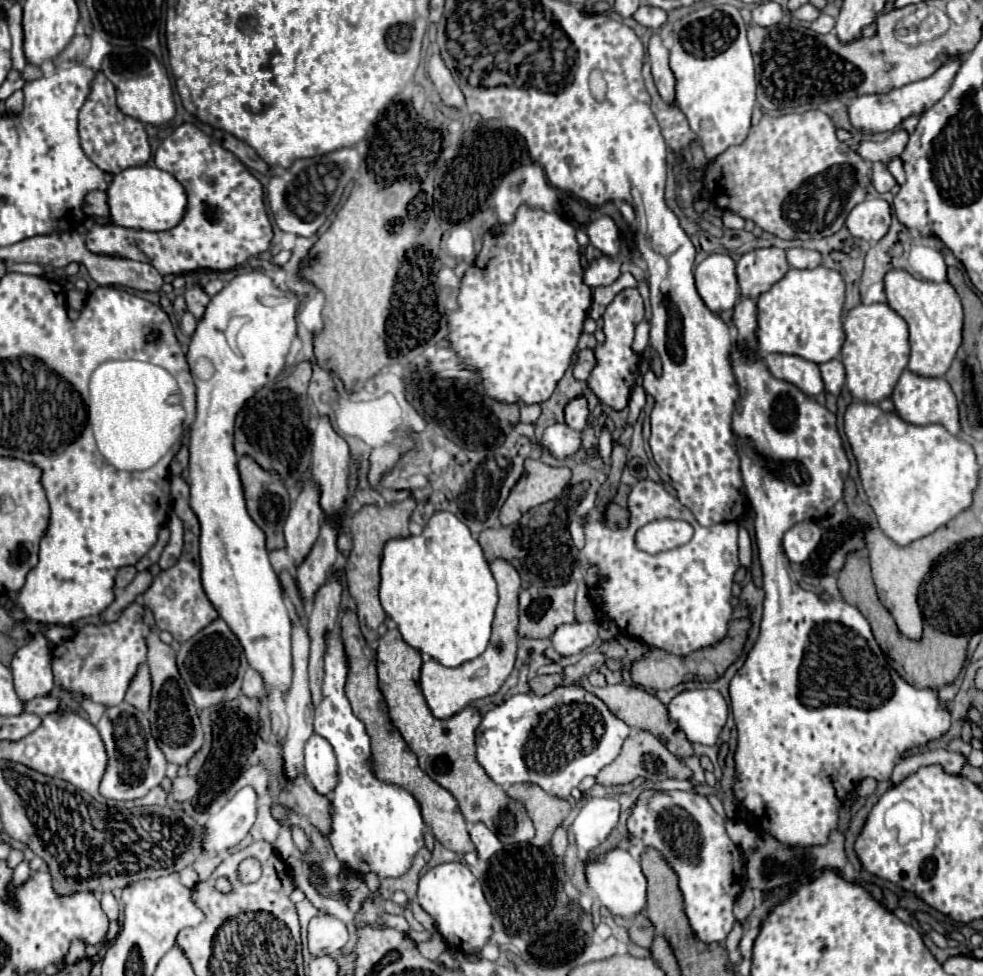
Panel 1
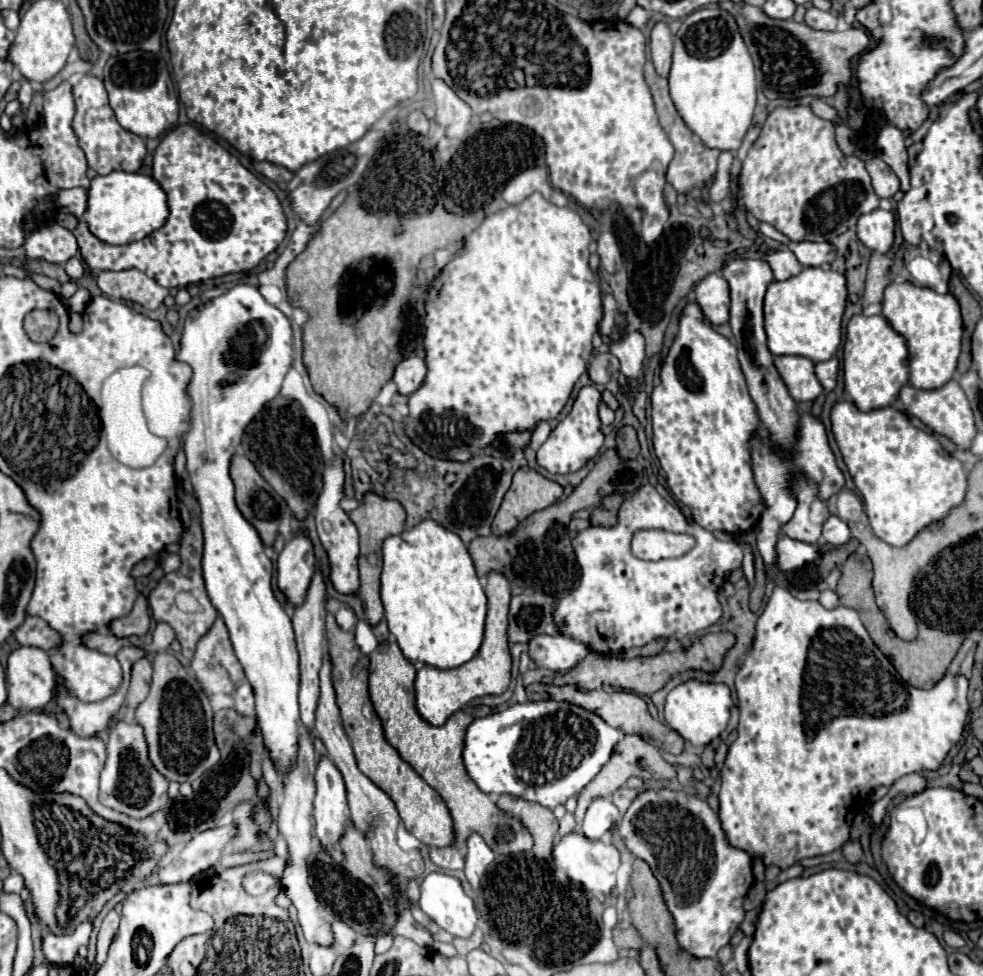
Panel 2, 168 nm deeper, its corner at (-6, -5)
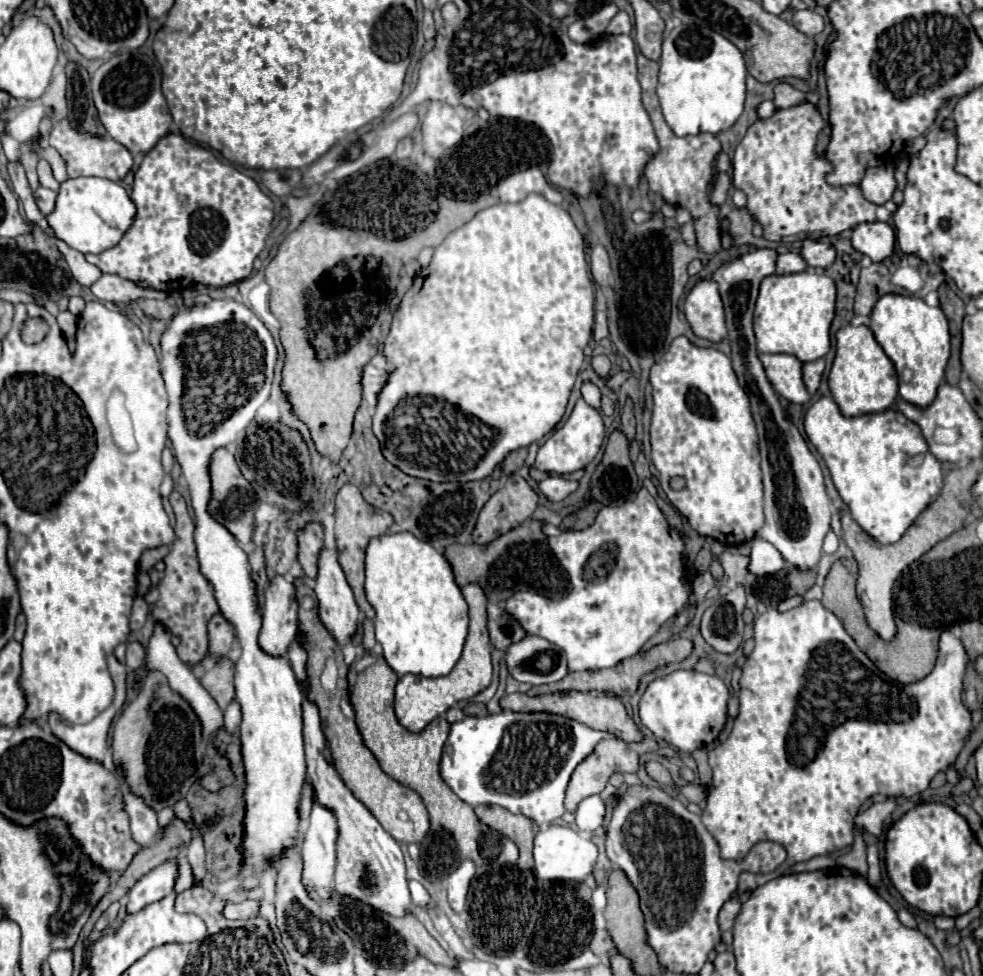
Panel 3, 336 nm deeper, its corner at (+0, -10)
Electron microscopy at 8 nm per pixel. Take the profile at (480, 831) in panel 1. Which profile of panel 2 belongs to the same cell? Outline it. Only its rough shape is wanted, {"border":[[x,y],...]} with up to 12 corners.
{"border":[[478,833],[468,837],[464,871],[472,889],[480,885],[496,853]]}

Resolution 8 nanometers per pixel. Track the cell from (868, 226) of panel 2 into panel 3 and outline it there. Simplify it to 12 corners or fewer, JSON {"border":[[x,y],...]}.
{"border":[[886,222],[860,224],[852,246],[872,262],[894,252]]}

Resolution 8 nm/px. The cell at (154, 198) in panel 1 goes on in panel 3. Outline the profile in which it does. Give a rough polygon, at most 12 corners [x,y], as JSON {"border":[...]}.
{"border":[[60,182],[46,220],[82,254],[118,244],[136,208],[120,184]]}

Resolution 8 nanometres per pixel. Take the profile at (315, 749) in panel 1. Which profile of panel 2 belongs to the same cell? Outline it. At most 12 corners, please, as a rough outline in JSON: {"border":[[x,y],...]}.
{"border":[[328,755],[316,765],[316,835],[334,847],[348,817],[346,785]]}

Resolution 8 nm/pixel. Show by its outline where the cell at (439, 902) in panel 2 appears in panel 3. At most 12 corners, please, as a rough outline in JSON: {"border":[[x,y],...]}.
{"border":[[408,880],[412,902],[426,906],[430,902],[428,892],[416,880]]}

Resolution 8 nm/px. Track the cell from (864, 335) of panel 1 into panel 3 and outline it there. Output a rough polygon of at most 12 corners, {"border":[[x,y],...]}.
{"border":[[870,328],[836,332],[828,388],[844,416],[884,412],[898,376]]}

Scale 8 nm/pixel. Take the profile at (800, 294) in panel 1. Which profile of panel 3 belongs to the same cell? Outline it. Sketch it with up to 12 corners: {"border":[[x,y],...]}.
{"border":[[772,274],[754,310],[758,352],[830,350],[836,286]]}

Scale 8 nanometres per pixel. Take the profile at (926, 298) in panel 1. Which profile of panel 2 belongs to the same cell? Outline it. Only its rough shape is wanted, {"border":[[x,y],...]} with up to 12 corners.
{"border":[[890,283],[882,315],[906,339],[910,385],[938,389],[956,371],[960,305]]}

